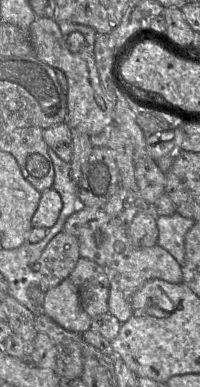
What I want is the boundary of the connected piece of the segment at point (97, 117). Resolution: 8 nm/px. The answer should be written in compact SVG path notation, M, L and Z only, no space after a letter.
M43 16L37 18L28 28L34 56L54 69L64 72L68 80L67 119L70 129L77 129L88 136L94 136L114 124L113 102L102 86L95 63L93 47L88 44L79 52L71 52L55 19Z

